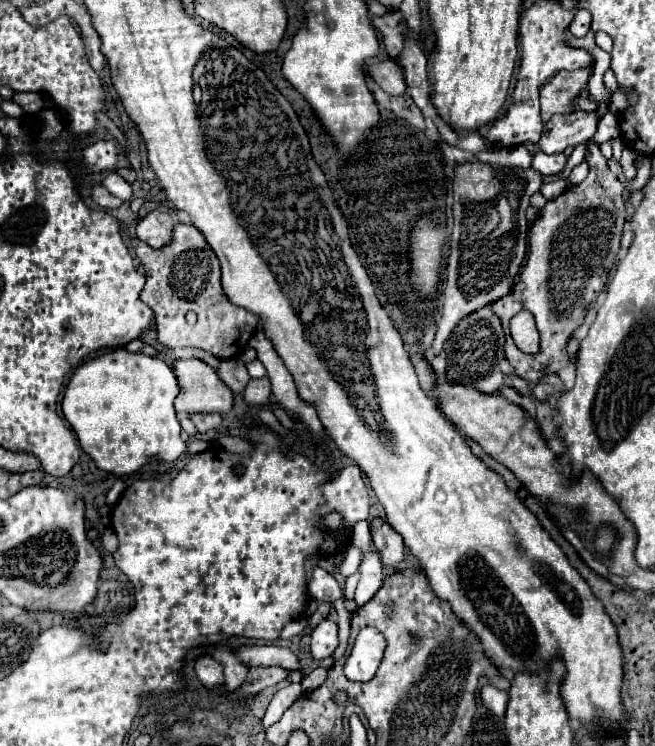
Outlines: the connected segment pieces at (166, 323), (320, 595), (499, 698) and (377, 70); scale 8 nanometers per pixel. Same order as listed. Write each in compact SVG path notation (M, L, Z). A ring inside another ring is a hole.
M178 223L172 231L172 241L162 249L152 249L148 243L136 239L136 255L142 261L146 275L146 285L140 299L154 311L158 341L162 345L168 349L196 347L220 359L240 355L256 331L258 317L226 299L220 285L218 257L196 227ZM188 311L198 315L196 325L186 323L184 317Z
M314 567L312 569L312 577L308 581L308 593L316 601L330 601L330 603L334 603L336 599L343 599L346 609L351 614L358 609L355 601L349 601L344 597L338 581L330 573L326 573L322 567Z
M488 685L481 689L481 697L492 715L498 718L504 717L509 699L507 691L500 691L494 686Z
M386 59L380 63L372 63L368 67L368 75L374 79L376 85L380 85L388 95L400 95L406 91L404 81L404 69L396 65L396 61Z

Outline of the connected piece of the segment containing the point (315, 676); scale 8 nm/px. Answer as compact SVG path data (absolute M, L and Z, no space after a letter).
M322 667L314 669L312 673L308 673L308 675L302 679L302 689L304 689L304 691L312 691L312 689L320 687L320 685L324 683L326 675L328 675L328 671L326 671L326 669L322 669Z

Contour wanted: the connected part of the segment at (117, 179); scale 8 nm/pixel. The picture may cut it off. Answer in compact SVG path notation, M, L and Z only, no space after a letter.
M106 171L104 173L104 179L102 179L102 185L116 197L120 197L122 201L130 201L132 197L132 187L116 173L116 171Z

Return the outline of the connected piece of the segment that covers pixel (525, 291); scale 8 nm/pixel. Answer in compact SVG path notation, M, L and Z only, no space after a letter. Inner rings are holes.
M590 141L590 147L586 149L586 163L590 165L588 177L582 183L568 187L560 197L548 201L546 207L540 209L538 219L528 233L528 255L520 269L520 281L506 297L494 303L494 311L506 333L506 359L516 373L530 383L536 383L544 371L560 371L570 363L562 349L606 287L608 271L616 263L616 253L620 249L626 221L622 197L624 185L612 175L606 157L594 141ZM522 309L532 311L540 331L540 353L536 355L522 353L510 337L508 323Z

